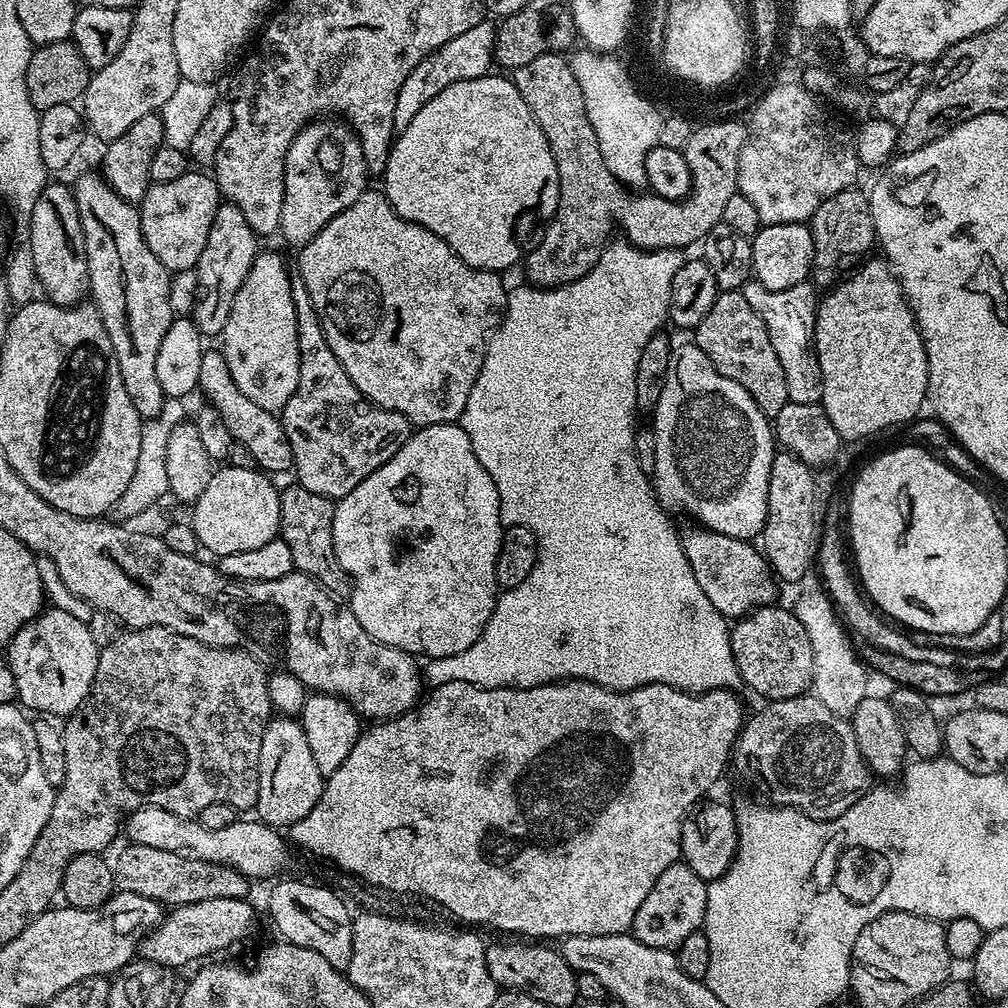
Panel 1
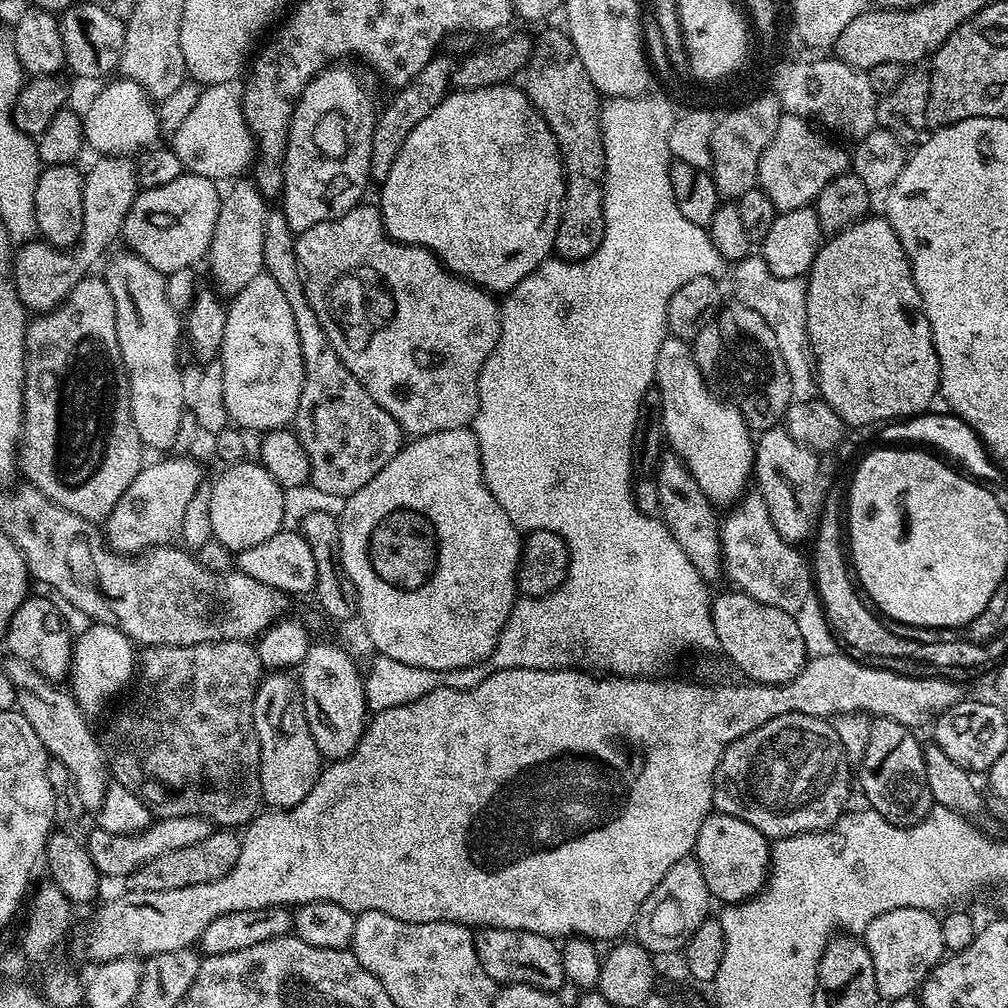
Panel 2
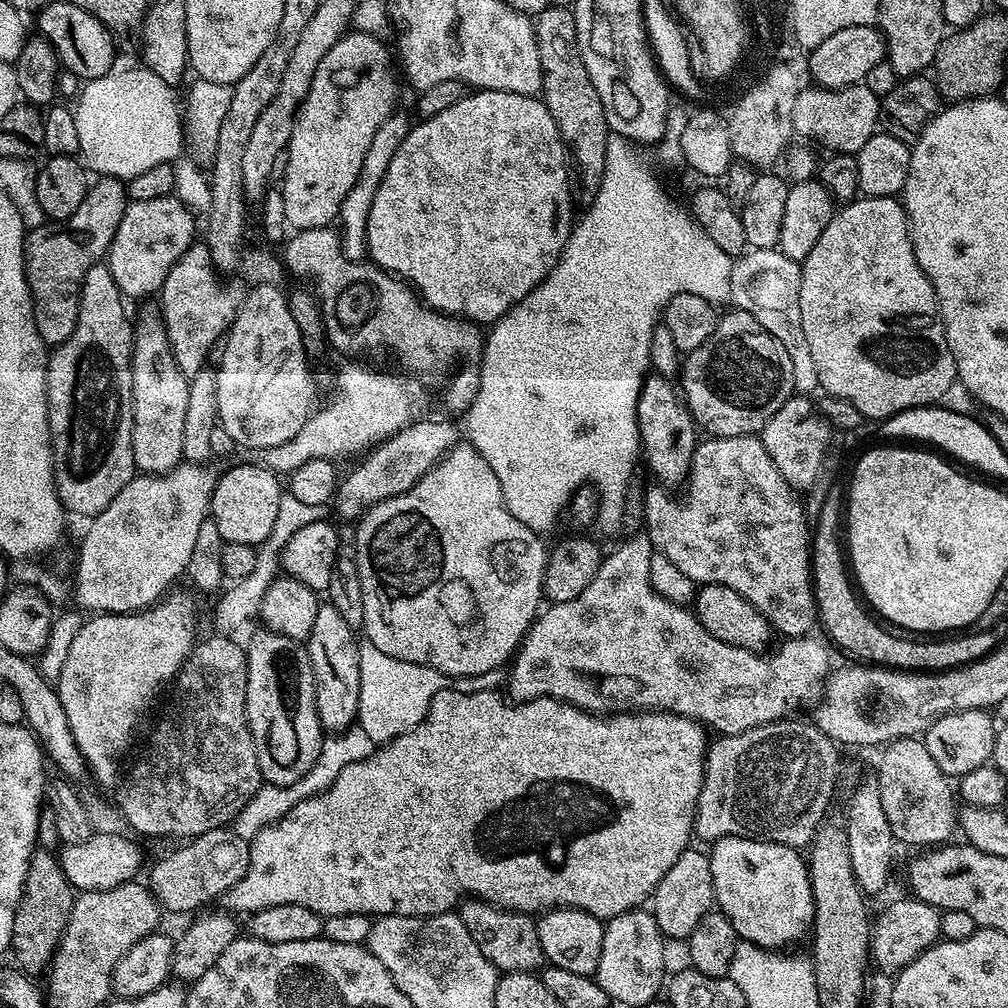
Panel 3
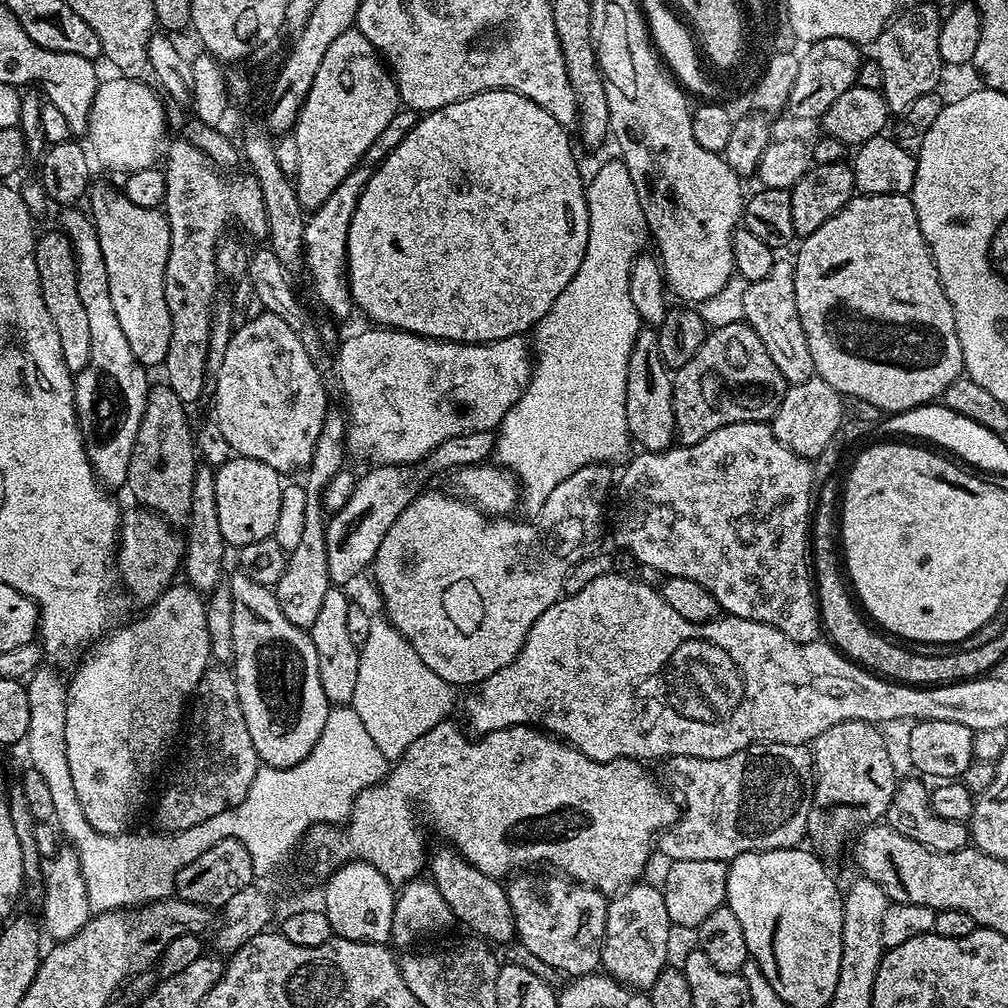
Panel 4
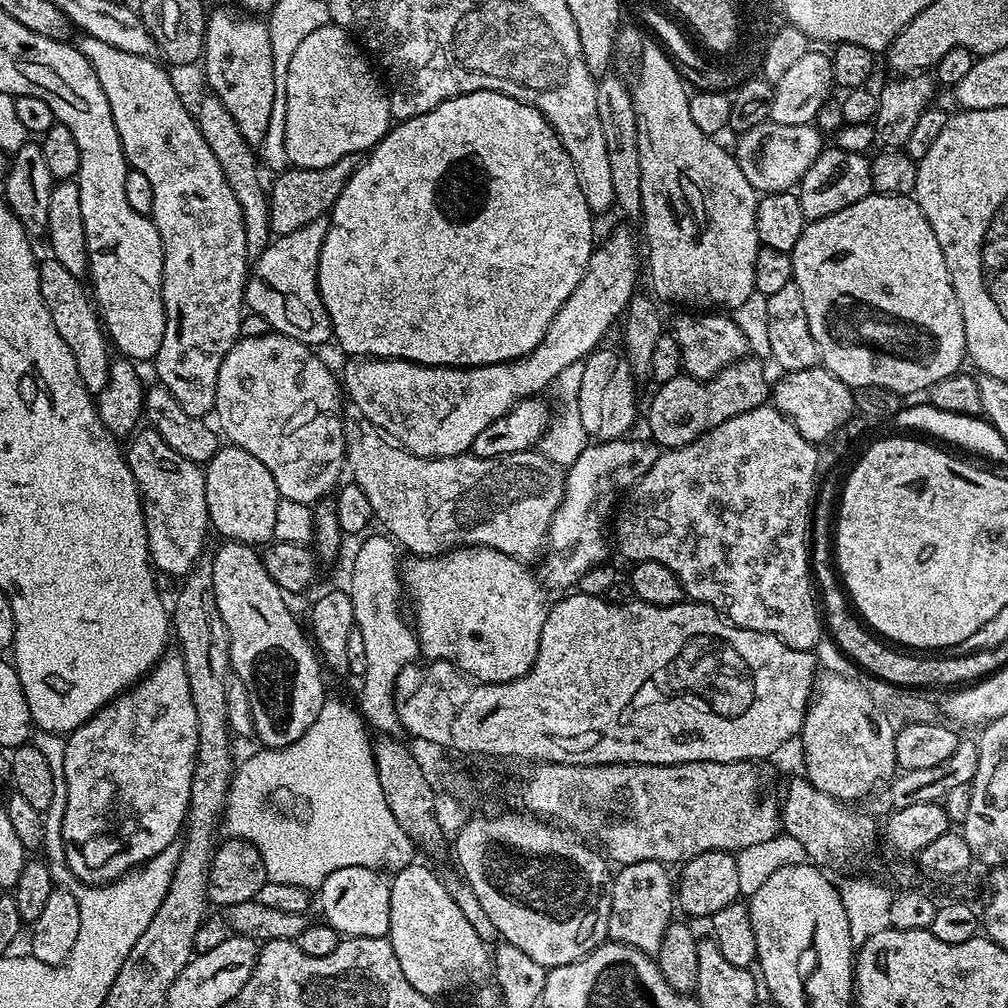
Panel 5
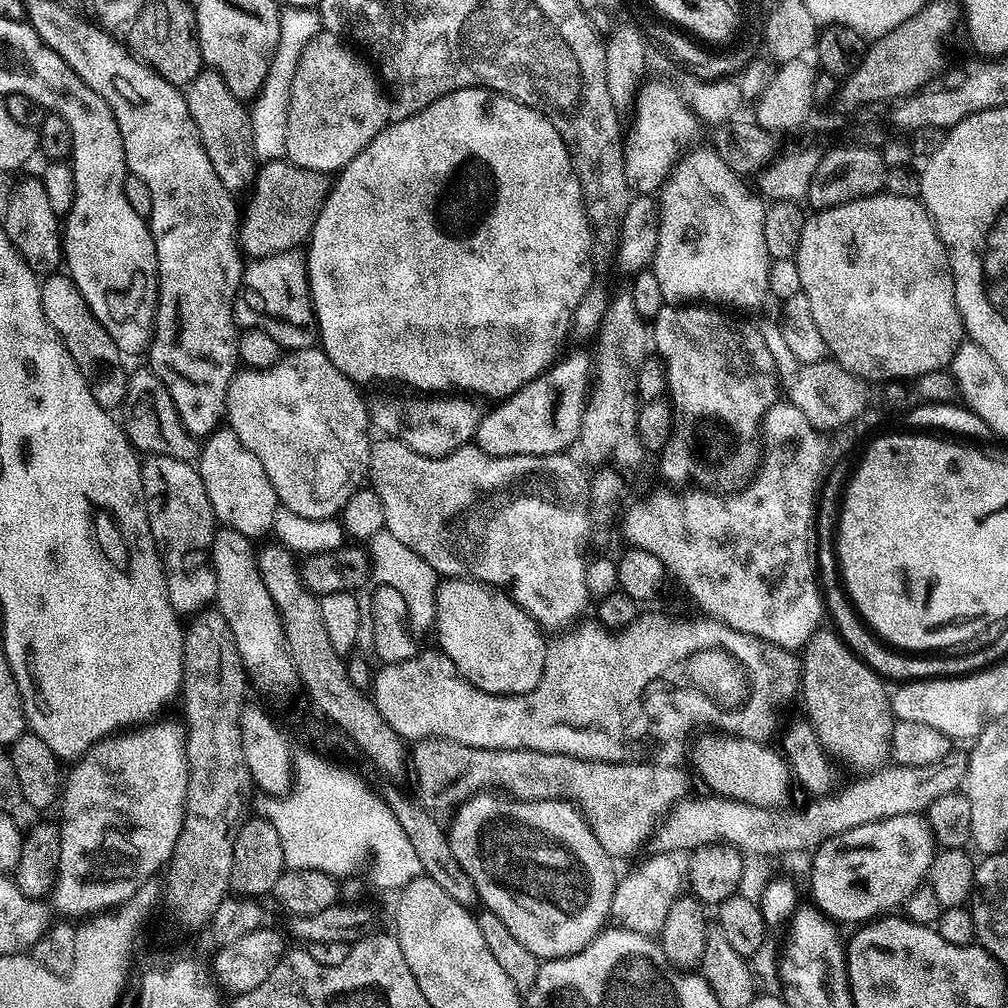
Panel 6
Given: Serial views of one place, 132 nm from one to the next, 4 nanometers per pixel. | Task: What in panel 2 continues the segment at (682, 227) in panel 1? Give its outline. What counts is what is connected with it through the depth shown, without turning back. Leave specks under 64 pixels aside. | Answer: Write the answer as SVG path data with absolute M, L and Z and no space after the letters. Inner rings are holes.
M563 27L535 33L532 53L522 69L522 91L539 110L560 148L564 166L564 209L556 235L555 255L561 260L584 260L604 237L604 135L600 133L601 97L578 58L578 50ZM761 94L747 104L725 111L716 120L710 138L710 150L712 151L710 171L716 193L725 201L735 201L737 196L746 194L746 190L757 187L758 162L770 138L774 138L774 130L778 128L781 115L782 107L779 99L775 96Z

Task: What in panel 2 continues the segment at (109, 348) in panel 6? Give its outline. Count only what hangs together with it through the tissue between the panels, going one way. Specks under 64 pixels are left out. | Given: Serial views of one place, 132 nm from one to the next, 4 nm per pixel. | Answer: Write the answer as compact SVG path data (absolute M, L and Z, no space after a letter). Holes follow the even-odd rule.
M101 155L83 173L84 193L82 210L84 225L80 241L71 248L56 248L53 244L37 238L29 244L21 244L12 257L12 281L18 298L25 309L32 314L51 312L67 298L70 290L78 286L82 277L89 275L107 250L108 244L121 239L126 214L134 202L138 185L136 182L136 164L127 155Z

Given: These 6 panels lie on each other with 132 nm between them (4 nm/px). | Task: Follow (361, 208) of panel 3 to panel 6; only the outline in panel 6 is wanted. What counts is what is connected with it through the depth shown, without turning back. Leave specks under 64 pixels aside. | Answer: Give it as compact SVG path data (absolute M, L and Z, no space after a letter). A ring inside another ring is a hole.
M303 251L283 252L252 260L244 269L242 300L234 311L237 321L244 322L248 308L244 300L256 312L261 312L268 321L262 324L265 332L275 336L281 349L310 348L317 343L316 311L312 308L312 295L308 289L308 266Z

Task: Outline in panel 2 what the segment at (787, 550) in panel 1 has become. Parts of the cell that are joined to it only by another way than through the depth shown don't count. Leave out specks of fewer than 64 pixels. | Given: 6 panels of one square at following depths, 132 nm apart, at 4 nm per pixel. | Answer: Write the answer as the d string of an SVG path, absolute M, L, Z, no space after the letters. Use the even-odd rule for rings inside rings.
M782 426L763 429L755 441L754 484L766 504L774 530L790 543L799 545L819 525L825 493L817 489L819 455L794 442Z

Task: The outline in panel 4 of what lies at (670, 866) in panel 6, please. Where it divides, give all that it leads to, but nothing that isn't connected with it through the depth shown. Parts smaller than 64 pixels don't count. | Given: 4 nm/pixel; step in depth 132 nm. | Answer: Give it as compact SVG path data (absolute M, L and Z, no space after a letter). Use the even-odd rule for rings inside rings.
M637 882L617 892L608 901L604 945L600 951L603 971L612 979L637 990L651 989L654 978L662 974L669 963L668 943L672 940L674 925L666 914L666 898L659 887Z

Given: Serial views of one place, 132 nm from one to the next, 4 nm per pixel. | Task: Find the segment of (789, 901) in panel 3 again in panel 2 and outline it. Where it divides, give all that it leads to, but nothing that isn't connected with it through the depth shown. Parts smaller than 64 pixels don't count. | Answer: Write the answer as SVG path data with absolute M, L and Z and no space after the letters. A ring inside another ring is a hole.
M713 811L702 822L702 830L698 830L694 858L702 870L702 878L706 878L708 895L713 901L721 900L721 905L742 904L757 896L768 882L770 867L770 840L762 835L750 822L742 822L742 818L734 818L725 812Z

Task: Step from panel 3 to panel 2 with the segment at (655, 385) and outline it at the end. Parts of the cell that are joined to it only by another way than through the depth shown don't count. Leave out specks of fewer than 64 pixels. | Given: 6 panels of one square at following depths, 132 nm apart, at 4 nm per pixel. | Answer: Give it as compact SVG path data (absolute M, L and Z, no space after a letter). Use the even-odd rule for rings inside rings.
M668 450L661 455L654 471L657 484L658 502L660 503L659 519L674 534L674 542L682 546L682 554L690 558L690 566L698 570L698 574L705 582L721 579L722 557L720 554L720 528L718 516L715 516L714 505L702 494L702 486L694 482L690 470L679 460L676 453Z

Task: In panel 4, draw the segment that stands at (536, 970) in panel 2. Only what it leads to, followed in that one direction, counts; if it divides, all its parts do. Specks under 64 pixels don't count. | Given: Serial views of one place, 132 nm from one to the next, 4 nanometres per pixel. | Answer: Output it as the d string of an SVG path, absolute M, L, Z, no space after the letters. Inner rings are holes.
M451 846L431 849L426 860L426 868L430 879L435 884L438 894L446 898L453 917L460 920L472 932L477 932L479 939L491 942L496 946L503 946L516 936L516 919L510 910L507 887L497 877L482 874L470 862L461 858L459 852Z

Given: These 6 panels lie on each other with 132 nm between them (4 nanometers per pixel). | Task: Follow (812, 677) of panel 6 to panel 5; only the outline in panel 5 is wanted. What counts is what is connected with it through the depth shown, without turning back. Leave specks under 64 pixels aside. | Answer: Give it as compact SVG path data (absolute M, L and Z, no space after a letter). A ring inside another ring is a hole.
M821 671L816 677L812 698L808 702L808 713L800 728L799 743L804 743L803 775L822 794L830 794L841 802L863 801L873 795L885 782L897 775L894 738L896 728L888 716L876 705L876 700L852 676L840 672Z

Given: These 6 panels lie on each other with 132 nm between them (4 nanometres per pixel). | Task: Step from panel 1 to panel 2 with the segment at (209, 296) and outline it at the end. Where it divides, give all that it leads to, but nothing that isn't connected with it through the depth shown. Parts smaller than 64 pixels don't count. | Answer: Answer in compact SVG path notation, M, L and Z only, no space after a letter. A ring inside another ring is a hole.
M236 178L223 189L218 210L218 222L214 226L214 238L206 264L212 267L215 291L221 297L231 298L264 272L262 242L266 234L266 218L270 213L269 201L261 194L256 181L251 178Z

